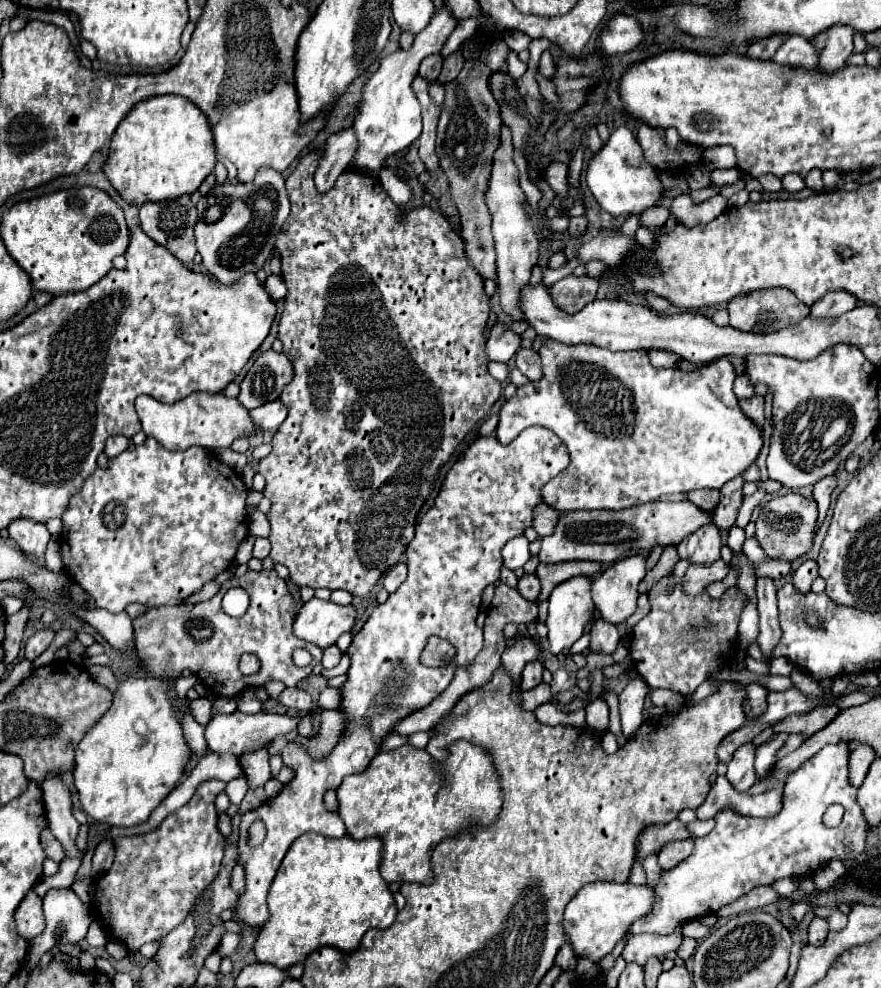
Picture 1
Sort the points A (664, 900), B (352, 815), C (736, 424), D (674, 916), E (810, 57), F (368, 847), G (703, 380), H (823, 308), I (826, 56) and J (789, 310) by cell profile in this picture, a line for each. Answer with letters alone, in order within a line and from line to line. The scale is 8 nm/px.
A D
B
C G
E
F
H
I
J

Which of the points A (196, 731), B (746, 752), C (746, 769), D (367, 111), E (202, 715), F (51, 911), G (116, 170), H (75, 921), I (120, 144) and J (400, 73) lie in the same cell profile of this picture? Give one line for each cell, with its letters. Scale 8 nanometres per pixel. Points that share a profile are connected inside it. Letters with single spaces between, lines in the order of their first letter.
A
B C
D J
E
F H
G I

